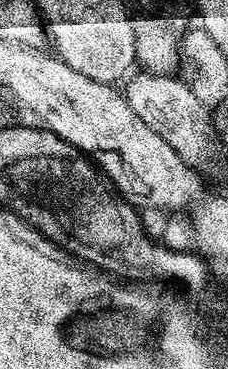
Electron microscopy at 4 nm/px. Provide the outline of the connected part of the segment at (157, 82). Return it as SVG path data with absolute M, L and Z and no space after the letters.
M138 73L125 84L124 94L136 117L140 117L140 121L144 121L152 133L160 133L160 137L164 137L164 141L168 141L168 145L180 153L183 161L199 165L209 157L211 112L200 103L199 98L181 78Z

